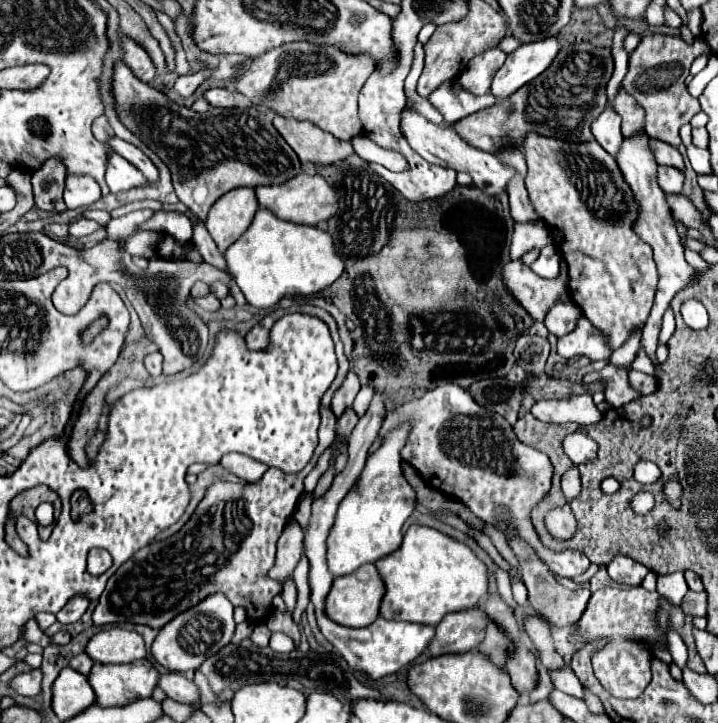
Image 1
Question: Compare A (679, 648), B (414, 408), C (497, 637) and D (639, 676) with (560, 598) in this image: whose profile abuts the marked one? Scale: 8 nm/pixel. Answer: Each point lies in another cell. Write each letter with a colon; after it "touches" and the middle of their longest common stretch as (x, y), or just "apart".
A: apart
B: touches (537, 555)
C: apart
D: touches (585, 607)

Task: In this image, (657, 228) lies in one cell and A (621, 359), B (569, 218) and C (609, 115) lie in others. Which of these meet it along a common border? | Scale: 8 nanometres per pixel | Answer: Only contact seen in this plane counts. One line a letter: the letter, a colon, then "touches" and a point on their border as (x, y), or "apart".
A: touches (640, 337)
B: touches (640, 237)
C: touches (620, 147)

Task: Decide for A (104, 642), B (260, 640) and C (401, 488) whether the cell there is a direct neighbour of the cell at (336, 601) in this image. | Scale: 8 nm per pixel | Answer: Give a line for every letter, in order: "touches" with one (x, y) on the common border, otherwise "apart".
A: apart
B: apart
C: touches (355, 570)

